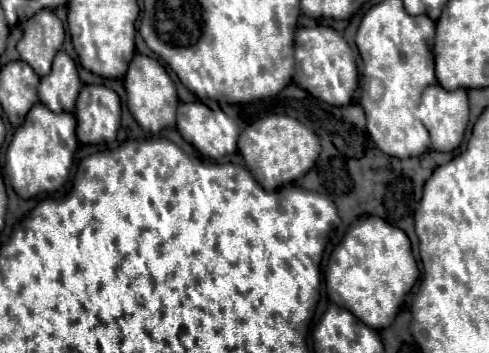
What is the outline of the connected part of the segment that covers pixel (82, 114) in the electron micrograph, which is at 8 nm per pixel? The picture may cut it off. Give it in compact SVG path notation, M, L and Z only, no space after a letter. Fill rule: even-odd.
M84 86L76 102L78 140L82 144L112 142L120 128L120 98L106 86Z

